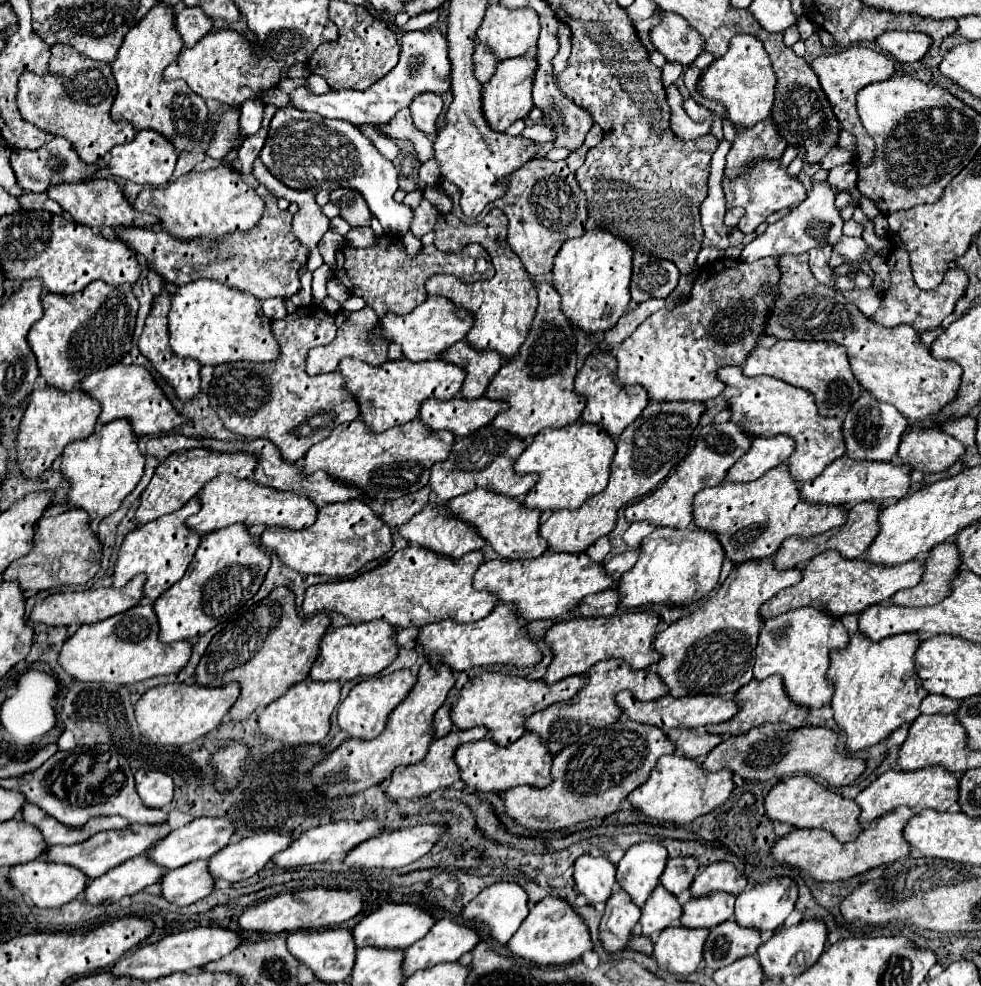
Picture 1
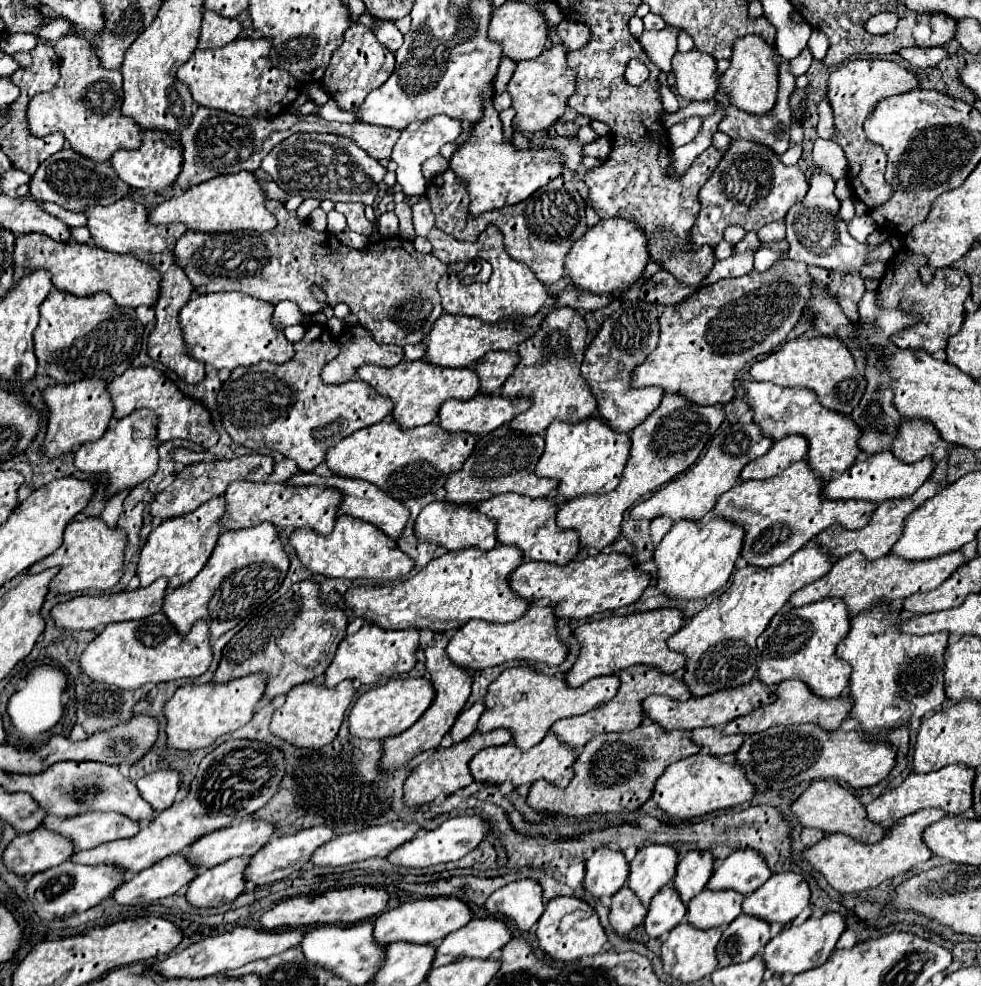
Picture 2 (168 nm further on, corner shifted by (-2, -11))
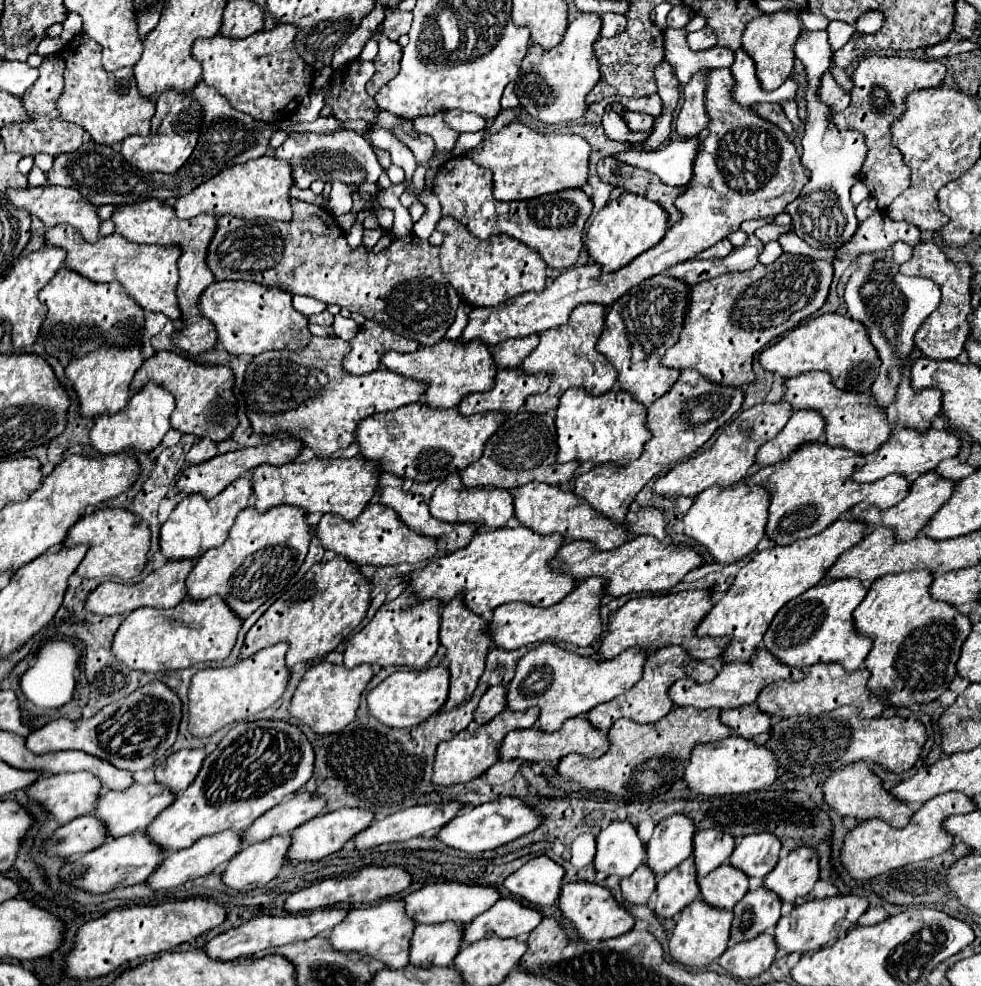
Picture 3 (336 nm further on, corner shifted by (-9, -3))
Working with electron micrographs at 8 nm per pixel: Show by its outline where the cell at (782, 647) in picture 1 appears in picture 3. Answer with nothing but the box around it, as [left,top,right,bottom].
[764,579,870,673]

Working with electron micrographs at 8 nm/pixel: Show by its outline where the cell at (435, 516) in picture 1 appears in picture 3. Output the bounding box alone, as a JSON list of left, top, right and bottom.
[430,475,514,529]

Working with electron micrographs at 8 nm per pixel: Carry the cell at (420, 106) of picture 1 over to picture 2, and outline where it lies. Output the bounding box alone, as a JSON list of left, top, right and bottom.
[391,115,463,195]

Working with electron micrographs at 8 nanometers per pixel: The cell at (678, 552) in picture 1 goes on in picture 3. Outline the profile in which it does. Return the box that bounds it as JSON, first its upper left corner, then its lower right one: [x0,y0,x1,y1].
[684,481,770,563]

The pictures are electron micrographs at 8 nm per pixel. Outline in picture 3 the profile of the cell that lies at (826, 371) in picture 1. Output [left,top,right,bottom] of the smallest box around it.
[758,313,880,393]

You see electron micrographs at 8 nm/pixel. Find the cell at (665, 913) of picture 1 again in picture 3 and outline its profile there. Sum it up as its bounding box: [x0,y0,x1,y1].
[654,857,700,919]

